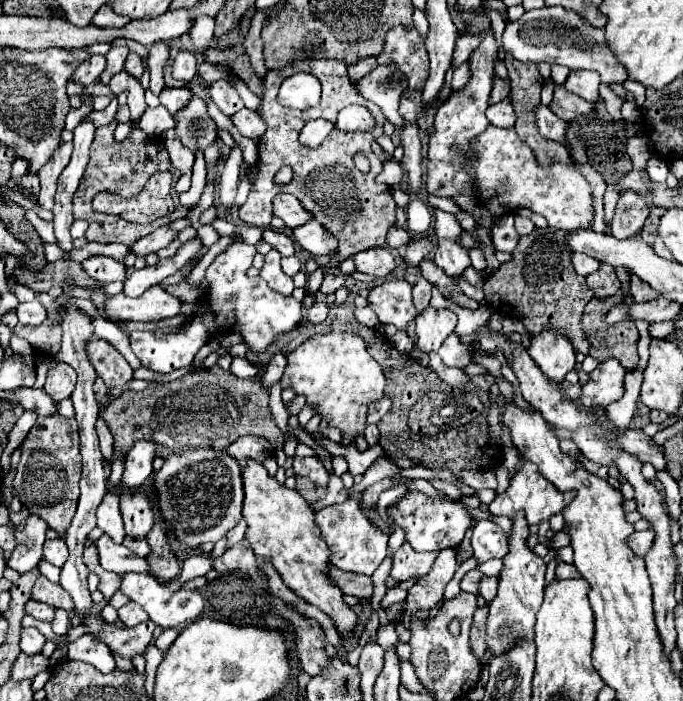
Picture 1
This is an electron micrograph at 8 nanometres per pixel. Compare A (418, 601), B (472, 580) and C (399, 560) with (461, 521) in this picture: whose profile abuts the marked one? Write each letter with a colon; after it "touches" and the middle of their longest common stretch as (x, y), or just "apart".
A: touches (447, 548)
B: apart
C: touches (420, 551)

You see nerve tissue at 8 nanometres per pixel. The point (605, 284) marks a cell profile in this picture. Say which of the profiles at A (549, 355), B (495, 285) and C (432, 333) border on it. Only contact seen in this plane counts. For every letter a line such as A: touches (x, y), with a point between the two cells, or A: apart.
A: apart
B: touches (589, 287)
C: apart

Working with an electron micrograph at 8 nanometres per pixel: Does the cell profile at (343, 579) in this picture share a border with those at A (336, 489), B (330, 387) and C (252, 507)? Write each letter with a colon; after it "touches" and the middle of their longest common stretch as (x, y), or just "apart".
A: apart
B: apart
C: touches (334, 580)

